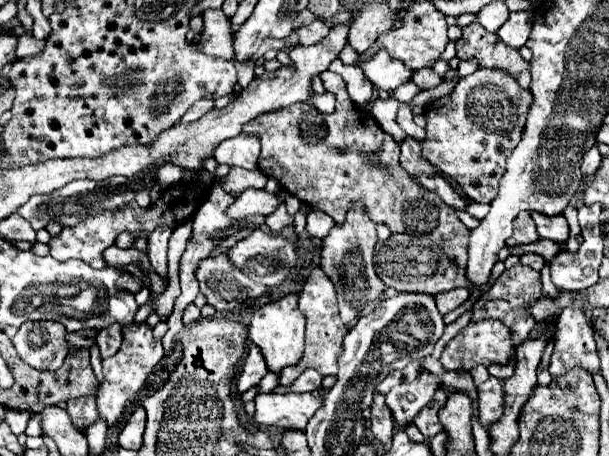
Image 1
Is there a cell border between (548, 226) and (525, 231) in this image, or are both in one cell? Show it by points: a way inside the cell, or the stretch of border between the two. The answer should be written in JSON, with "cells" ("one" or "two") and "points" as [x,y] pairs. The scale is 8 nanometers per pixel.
{"cells":"two","points":[[531,213],[532,219],[535,221],[538,233],[540,234],[541,238]]}

